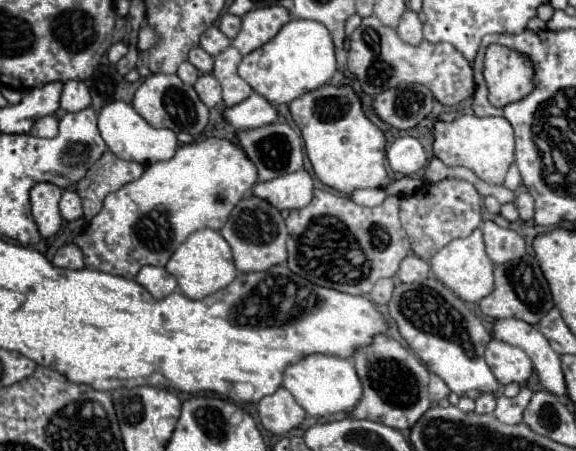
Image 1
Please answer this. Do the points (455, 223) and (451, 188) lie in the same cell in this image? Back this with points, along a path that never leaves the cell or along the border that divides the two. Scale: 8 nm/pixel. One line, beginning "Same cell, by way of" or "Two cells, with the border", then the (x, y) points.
Same cell, by way of (442, 205)

